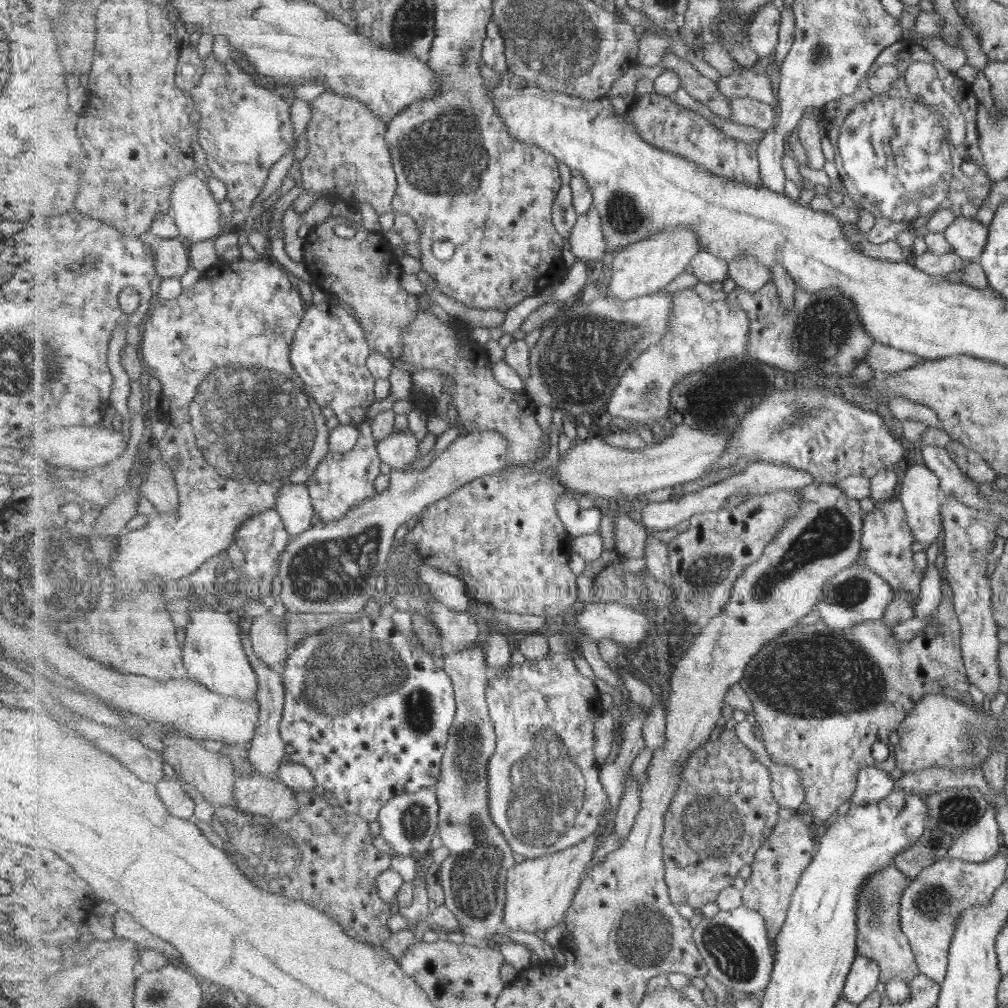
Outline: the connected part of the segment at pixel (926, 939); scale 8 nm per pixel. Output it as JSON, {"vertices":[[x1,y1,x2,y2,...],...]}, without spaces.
{"vertices":[[1004,854,979,863,979,866,959,868,957,859,943,858,926,866,909,880,899,904,900,929,911,943,912,956,921,974,943,982,948,946,953,936,955,920,965,910,979,904,989,904,995,890,1005,881,1007,861]]}

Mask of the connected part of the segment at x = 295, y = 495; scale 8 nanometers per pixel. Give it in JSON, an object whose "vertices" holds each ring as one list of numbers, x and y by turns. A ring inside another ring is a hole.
{"vertices":[[289,484,281,488,277,506,285,528,293,538,311,528,315,509,307,485]]}

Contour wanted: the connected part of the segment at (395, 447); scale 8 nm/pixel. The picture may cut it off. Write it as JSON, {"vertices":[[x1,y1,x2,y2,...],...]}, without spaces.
{"vertices":[[395,430,376,444,382,462,392,470,410,470,411,462,419,462,419,439,409,430]]}

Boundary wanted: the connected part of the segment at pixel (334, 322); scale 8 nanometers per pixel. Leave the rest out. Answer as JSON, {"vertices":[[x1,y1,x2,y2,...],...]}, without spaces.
{"vertices":[[324,302,309,306,305,318,301,321,292,347,292,363,301,379,305,381,313,398,322,407,334,411,334,416,341,425,358,426,366,420,367,410,375,400,375,376,368,367,368,358,372,354,368,344,365,327,360,321,355,320,343,307]]}

